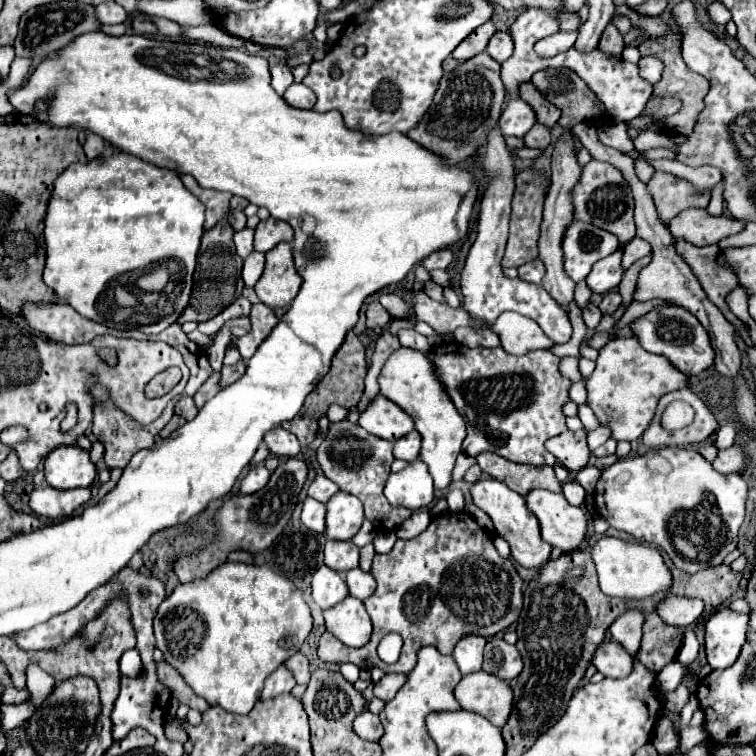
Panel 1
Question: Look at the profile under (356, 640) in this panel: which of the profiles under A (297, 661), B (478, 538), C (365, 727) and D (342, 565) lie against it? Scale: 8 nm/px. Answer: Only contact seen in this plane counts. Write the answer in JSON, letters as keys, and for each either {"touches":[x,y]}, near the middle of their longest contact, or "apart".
{"A":"apart","B":{"touches":[369,638]},"C":"apart","D":"apart"}

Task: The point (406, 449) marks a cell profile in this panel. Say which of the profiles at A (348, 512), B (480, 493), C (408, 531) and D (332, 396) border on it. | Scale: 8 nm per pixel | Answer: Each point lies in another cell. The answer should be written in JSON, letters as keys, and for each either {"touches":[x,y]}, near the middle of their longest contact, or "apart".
{"A":"apart","B":"apart","C":"apart","D":"apart"}

